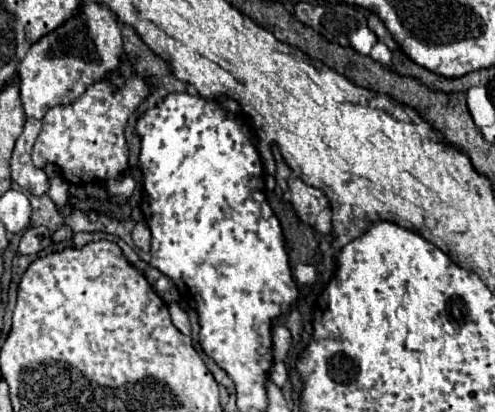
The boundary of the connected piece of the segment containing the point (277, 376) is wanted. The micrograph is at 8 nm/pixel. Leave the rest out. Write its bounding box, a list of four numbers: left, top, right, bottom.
[269,361,287,387]

